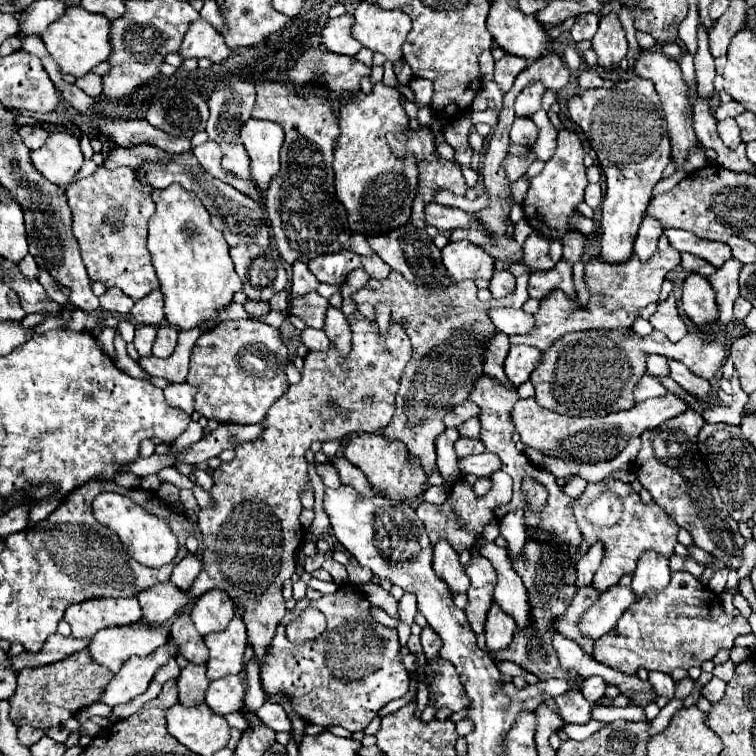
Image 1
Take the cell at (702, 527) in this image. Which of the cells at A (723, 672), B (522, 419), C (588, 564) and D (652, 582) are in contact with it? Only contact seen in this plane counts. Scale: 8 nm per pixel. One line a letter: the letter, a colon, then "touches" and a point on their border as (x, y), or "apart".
A: apart
B: touches (664, 422)
C: apart
D: apart

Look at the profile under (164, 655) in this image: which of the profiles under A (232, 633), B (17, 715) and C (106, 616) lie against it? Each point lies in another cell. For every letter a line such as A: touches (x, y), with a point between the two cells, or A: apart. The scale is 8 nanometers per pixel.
A: apart
B: touches (105, 686)
C: apart

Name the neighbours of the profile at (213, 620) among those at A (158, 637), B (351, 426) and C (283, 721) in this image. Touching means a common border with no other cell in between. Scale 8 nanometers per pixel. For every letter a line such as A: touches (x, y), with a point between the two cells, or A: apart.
A: apart
B: touches (217, 590)
C: apart

